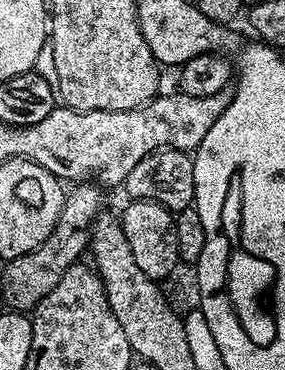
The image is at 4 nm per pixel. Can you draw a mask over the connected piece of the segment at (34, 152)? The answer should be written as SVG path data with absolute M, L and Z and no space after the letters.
M229 89L219 91L215 95L187 95L180 91L174 91L164 97L158 95L149 102L148 105L140 105L138 109L128 109L127 111L87 111L81 113L77 109L67 109L64 107L54 107L51 115L39 123L20 126L17 137L17 145L20 156L28 161L39 163L47 171L51 171L59 179L64 179L69 183L85 183L92 179L102 187L108 185L120 186L131 175L131 170L139 159L143 159L148 153L153 153L157 149L184 149L186 151L196 150L199 143L203 143L203 135L215 127L215 119L223 115L223 111L231 103L233 98Z

